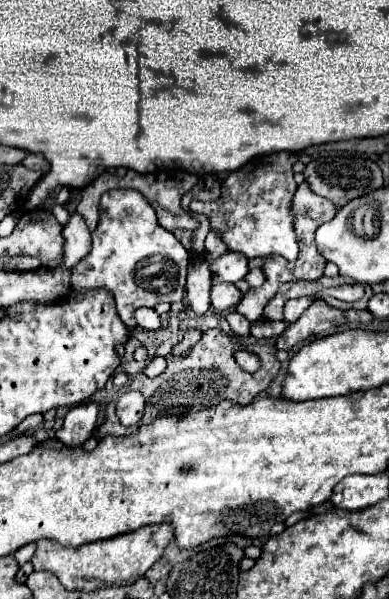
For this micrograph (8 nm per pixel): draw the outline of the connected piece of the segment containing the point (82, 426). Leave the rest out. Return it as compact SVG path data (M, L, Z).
M85 402L73 406L67 416L61 430L55 432L55 436L65 446L81 446L89 436L93 436L93 430L97 426L101 406L97 402Z

